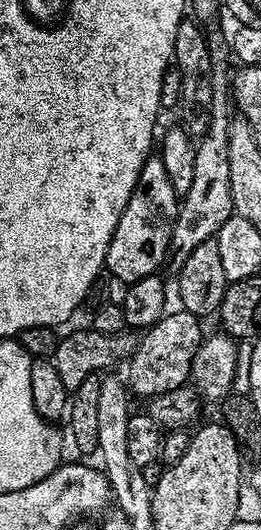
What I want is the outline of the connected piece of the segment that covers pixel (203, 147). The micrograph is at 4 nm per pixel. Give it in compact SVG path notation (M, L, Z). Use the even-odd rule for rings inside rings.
M213 48L212 51L212 106L208 112L208 130L195 142L194 179L190 183L190 191L179 202L176 211L176 222L172 224L172 234L168 244L166 269L172 275L182 271L182 263L190 259L201 243L213 240L216 233L233 217L230 183L230 127L234 120L234 99L230 94L230 73L228 77L228 61L230 53L227 48Z

